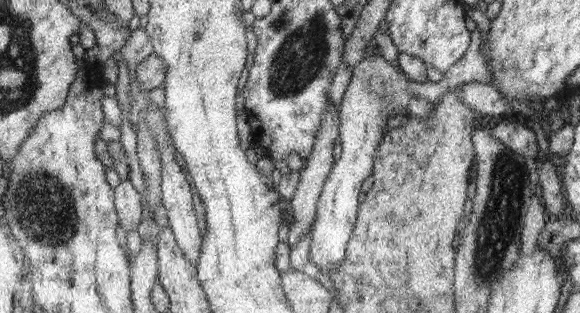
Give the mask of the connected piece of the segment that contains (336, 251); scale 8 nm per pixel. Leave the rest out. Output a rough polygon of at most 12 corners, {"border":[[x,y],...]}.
{"border":[[476,27],[438,82],[411,81],[373,51],[352,68],[341,156],[317,200],[310,257],[346,259],[359,191],[393,109],[493,83]]}

